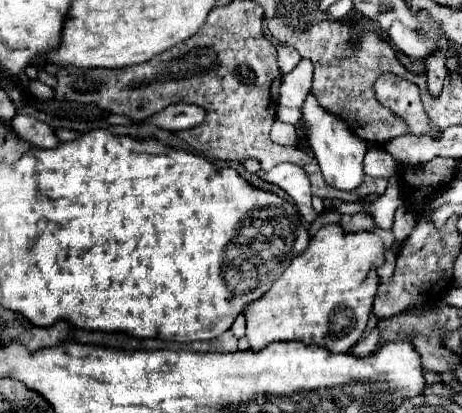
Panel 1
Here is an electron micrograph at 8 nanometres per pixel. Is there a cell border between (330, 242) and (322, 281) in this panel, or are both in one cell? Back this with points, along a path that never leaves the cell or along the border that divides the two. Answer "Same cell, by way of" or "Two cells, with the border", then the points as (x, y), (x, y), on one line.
Same cell, by way of (329, 262)

